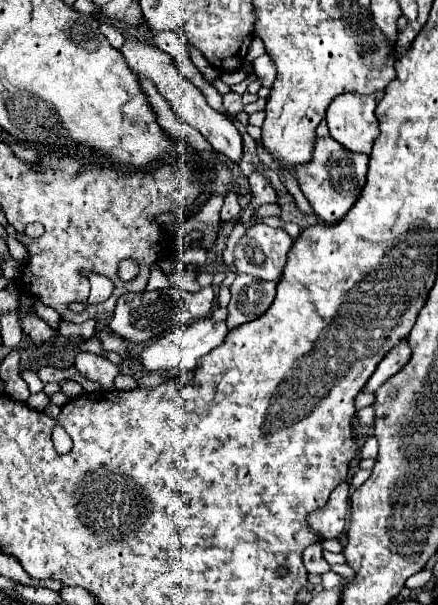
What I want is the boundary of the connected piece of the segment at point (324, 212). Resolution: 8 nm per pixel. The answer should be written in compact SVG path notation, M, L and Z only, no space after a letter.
M314 138L314 154L312 160L306 164L294 166L294 174L298 178L300 190L308 198L314 212L326 222L338 222L354 204L358 198L362 186L366 184L366 170L368 170L368 156L366 154L354 154L340 146L340 142L334 142L334 138Z

